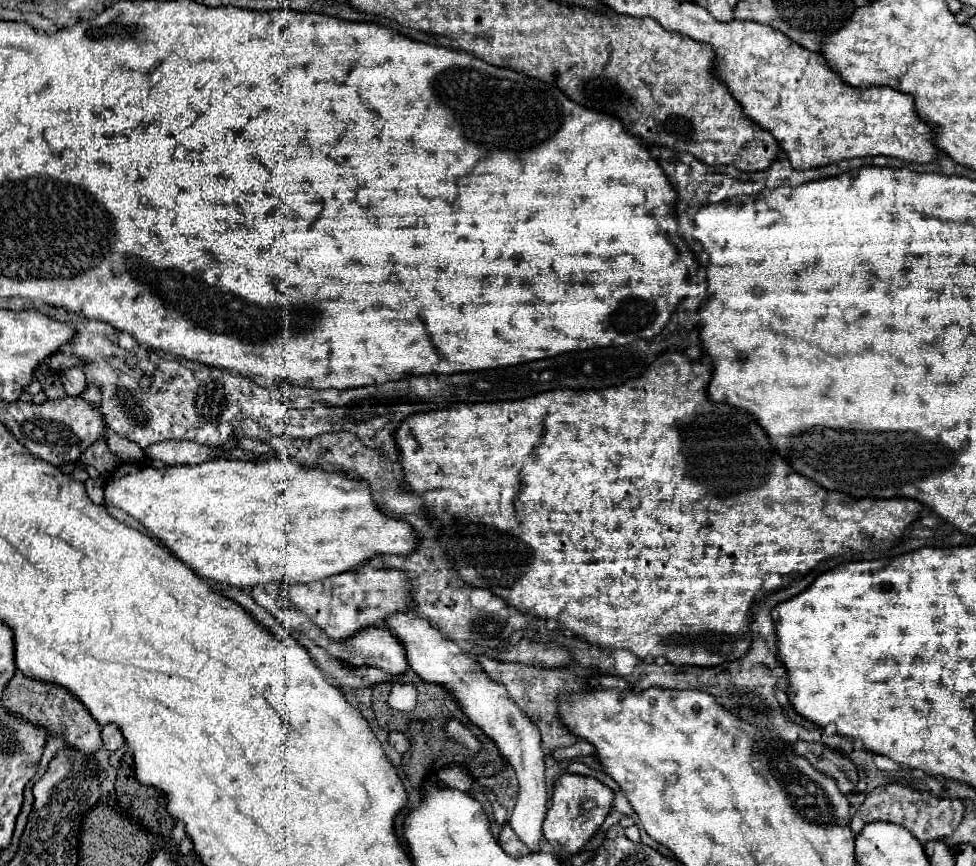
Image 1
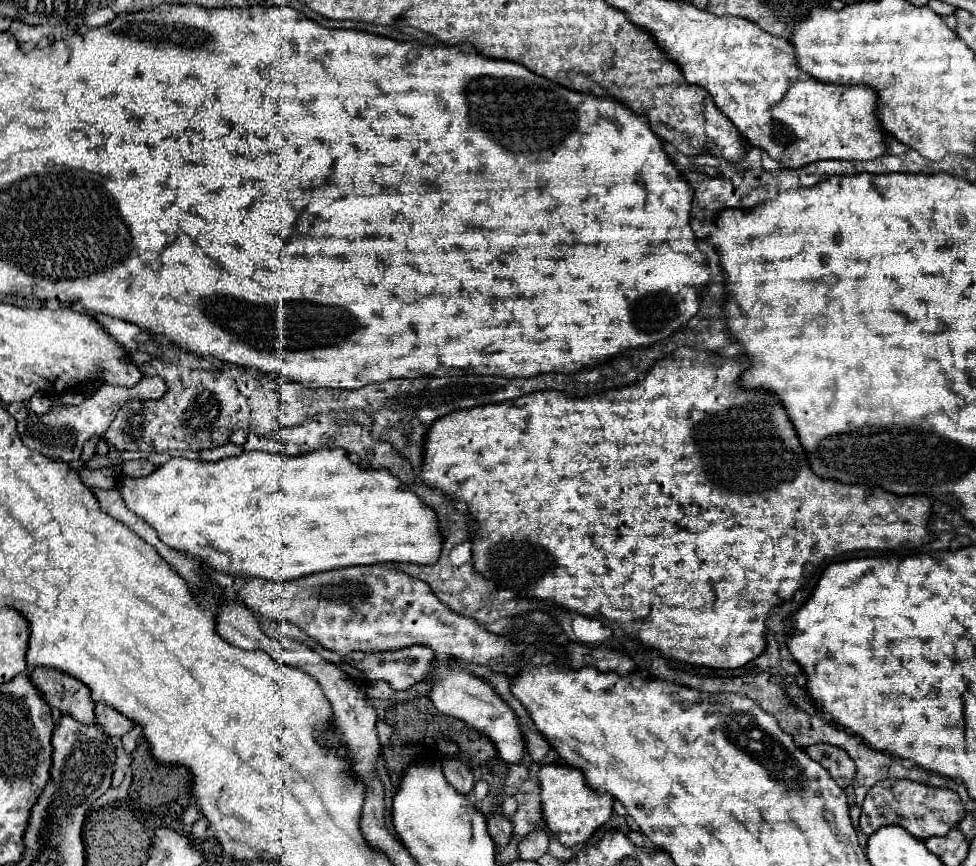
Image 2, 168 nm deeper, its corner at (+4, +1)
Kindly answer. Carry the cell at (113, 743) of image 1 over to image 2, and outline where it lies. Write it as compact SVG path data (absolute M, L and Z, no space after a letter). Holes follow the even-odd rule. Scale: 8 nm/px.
M105 703L95 705L95 717L109 737L123 737L125 733L129 733L135 727L135 723L131 719L127 719L125 715L121 715L119 711L115 711L113 707L109 707Z

